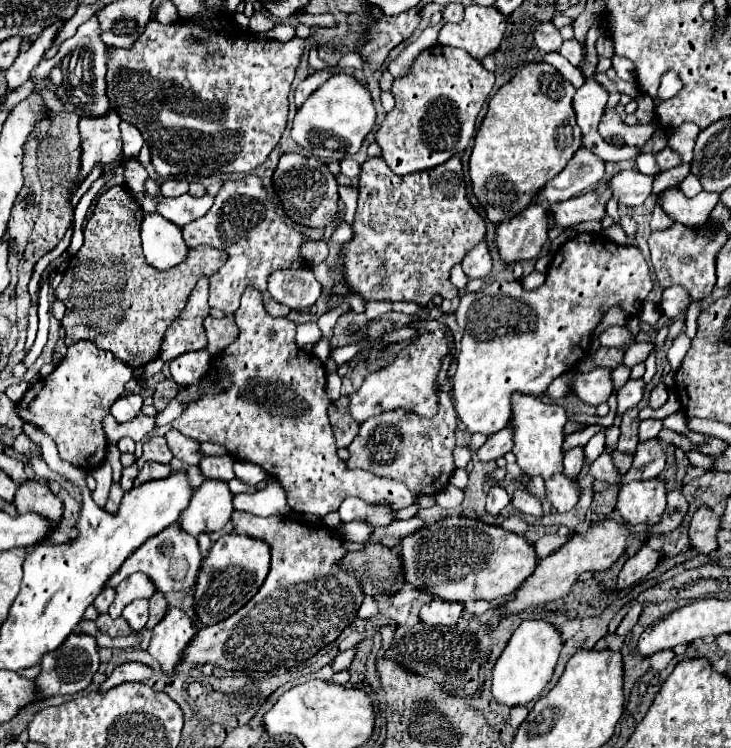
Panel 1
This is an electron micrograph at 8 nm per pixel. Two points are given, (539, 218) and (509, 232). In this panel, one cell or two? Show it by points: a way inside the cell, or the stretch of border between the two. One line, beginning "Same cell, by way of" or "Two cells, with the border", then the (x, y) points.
Same cell, by way of (511, 229)

